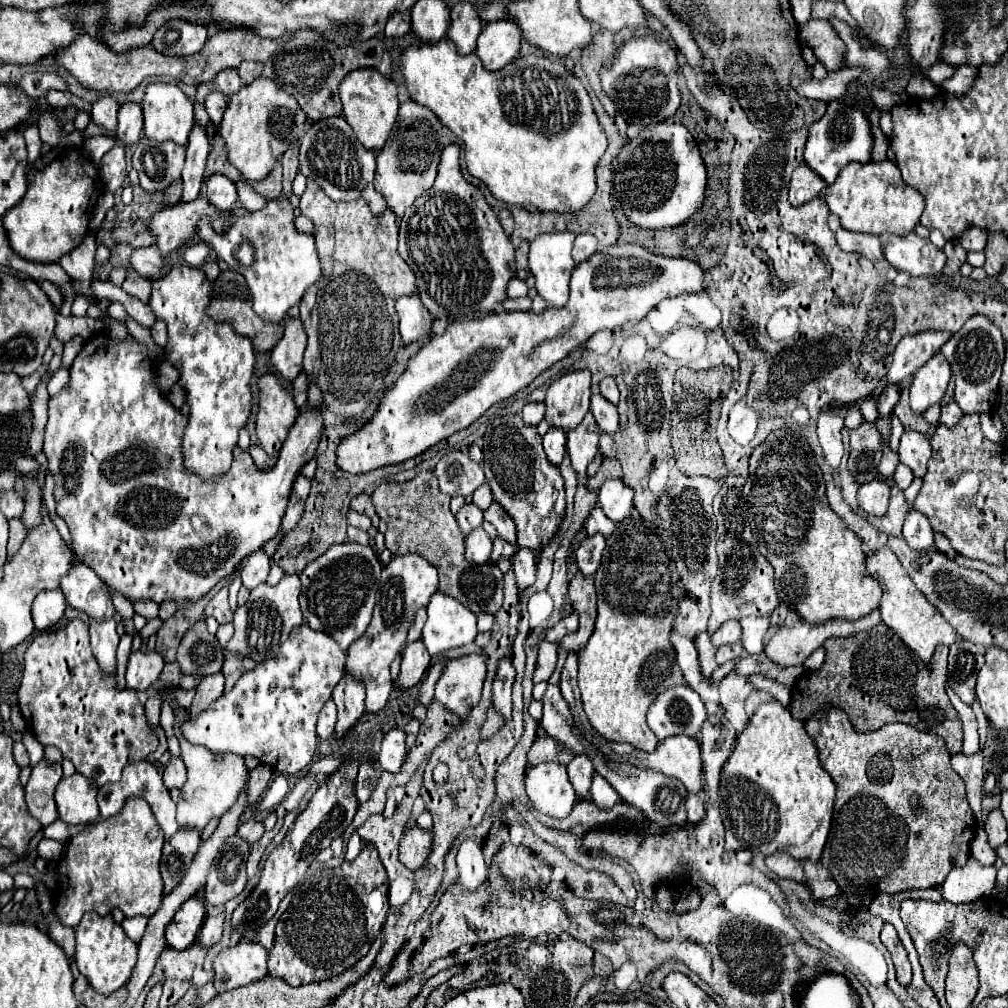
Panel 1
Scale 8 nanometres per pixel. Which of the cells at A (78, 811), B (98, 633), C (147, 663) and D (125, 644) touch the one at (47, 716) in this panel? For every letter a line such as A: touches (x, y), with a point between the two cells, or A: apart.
A: touches (88, 778)
B: touches (95, 656)
C: touches (131, 689)
D: touches (117, 682)

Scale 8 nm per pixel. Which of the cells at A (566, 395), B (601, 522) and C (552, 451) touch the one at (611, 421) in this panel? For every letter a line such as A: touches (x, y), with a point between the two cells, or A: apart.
A: touches (589, 400)
B: apart
C: apart

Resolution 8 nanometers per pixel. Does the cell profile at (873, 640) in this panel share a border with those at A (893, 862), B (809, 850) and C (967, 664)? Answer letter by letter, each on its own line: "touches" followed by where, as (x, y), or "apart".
A: touches (882, 725)
B: touches (794, 717)
C: touches (946, 664)

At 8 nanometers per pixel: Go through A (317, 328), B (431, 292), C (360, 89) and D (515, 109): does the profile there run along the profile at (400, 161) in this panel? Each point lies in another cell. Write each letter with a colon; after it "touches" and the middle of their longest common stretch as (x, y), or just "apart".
A: touches (393, 212)
B: touches (430, 187)
C: touches (391, 129)
D: touches (429, 109)

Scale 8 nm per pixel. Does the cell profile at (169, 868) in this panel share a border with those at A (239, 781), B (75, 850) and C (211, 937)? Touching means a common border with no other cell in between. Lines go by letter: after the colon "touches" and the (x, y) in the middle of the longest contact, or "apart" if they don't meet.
A: touches (190, 828)
B: touches (159, 868)
C: apart

